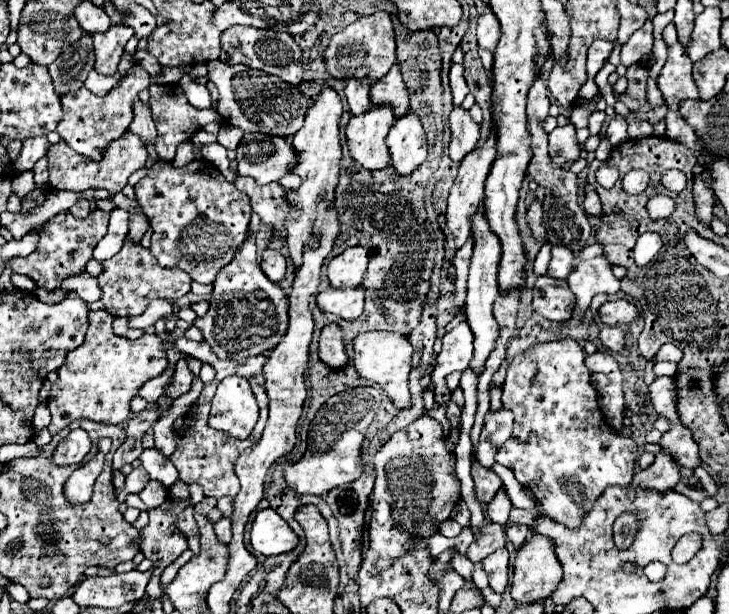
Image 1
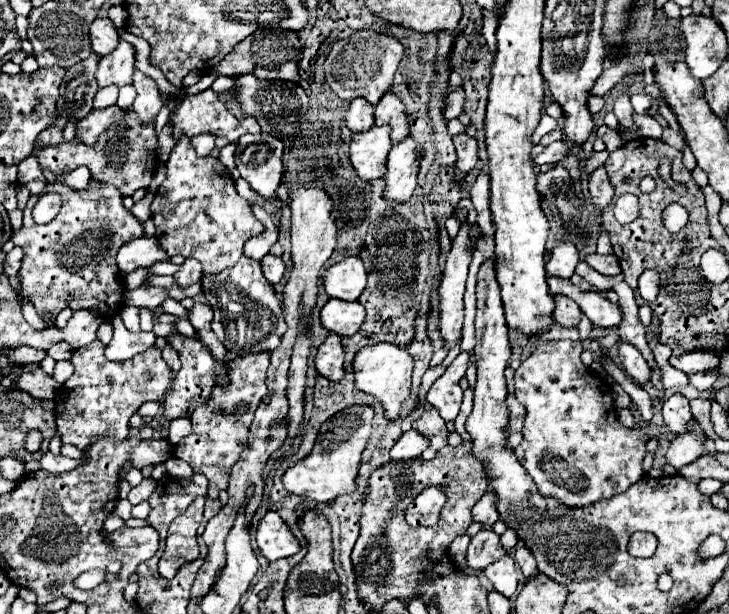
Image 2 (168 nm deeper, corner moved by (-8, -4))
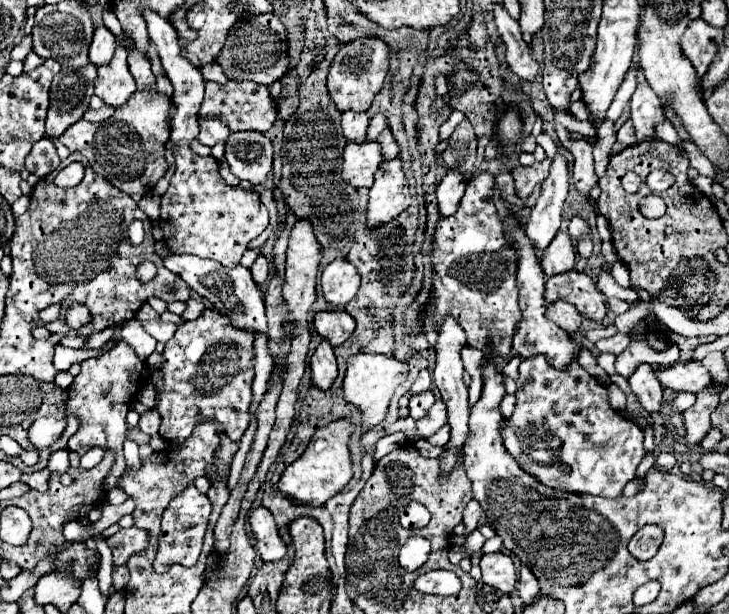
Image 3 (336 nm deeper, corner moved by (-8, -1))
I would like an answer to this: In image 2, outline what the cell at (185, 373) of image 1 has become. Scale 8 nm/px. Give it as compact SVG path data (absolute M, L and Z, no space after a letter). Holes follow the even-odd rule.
M169 334L167 336L167 344L173 346L181 358L181 368L173 378L171 388L167 390L165 398L163 398L163 414L167 420L175 420L175 418L189 418L197 406L203 406L209 402L211 398L211 390L215 386L227 386L229 384L229 362L231 360L215 360L211 350L199 340L199 338L189 338L183 334Z

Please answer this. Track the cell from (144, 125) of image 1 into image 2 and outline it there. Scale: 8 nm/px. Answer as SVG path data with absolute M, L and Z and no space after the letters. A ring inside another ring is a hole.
M135 70L133 72L133 86L137 90L137 98L135 98L133 110L145 122L155 120L157 112L163 106L163 100L161 100L161 94L159 94L157 82L153 78L149 78L147 74L143 74L141 70Z

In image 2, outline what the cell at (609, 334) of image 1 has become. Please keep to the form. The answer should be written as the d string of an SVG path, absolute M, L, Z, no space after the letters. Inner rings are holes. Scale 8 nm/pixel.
M621 342L619 346L619 358L621 358L621 364L623 364L623 370L639 384L639 386L645 386L649 380L651 380L651 368L647 366L645 358L641 356L641 352L627 344L627 342Z

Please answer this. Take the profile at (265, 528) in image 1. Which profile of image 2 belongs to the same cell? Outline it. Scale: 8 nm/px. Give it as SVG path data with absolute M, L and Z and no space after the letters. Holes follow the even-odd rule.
M267 512L257 526L257 544L261 554L273 562L299 552L299 542L277 512Z

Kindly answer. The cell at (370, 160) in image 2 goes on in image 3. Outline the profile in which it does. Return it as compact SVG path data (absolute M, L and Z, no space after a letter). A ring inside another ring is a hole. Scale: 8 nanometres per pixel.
M349 141L343 153L343 177L357 189L371 187L373 175L379 169L381 161L381 145L377 147L377 141Z

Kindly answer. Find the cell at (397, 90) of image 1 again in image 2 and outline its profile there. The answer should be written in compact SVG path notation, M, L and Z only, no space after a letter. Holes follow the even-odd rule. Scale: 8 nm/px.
M387 92L381 98L381 102L375 106L375 126L383 126L383 124L391 126L391 142L393 144L401 142L409 132L405 106L391 92Z

